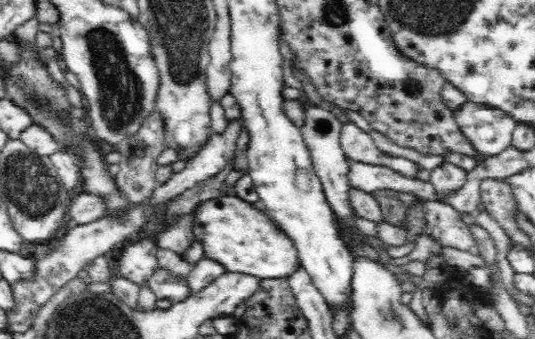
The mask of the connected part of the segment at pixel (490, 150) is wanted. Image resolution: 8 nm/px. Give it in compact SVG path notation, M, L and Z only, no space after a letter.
M467 101L454 112L454 118L481 155L494 156L512 146L512 133L518 123L503 110Z

